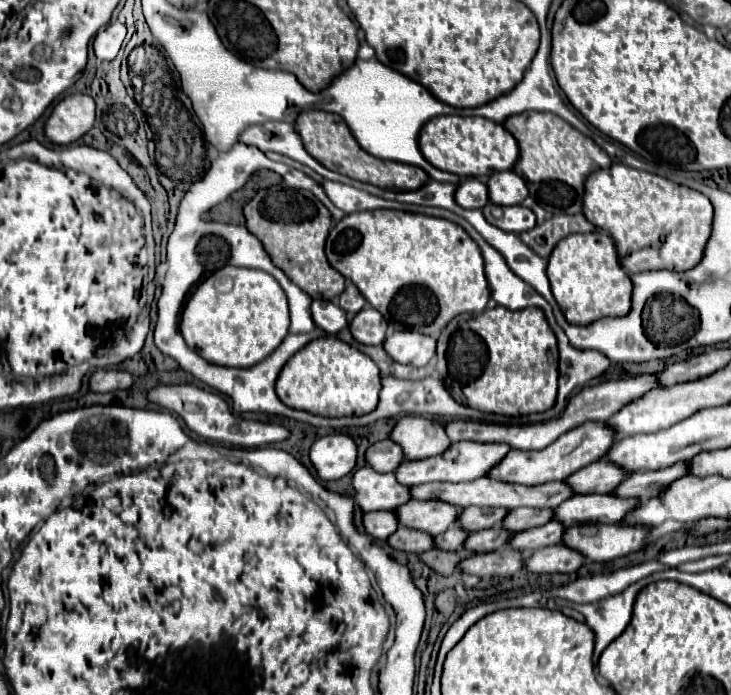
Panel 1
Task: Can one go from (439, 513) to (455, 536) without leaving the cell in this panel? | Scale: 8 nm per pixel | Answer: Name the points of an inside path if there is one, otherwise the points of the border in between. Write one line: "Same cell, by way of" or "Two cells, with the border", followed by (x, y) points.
Two cells, with the border (435, 537), (439, 536), (441, 533), (447, 532), (448, 528), (451, 528), (454, 524), (458, 523)

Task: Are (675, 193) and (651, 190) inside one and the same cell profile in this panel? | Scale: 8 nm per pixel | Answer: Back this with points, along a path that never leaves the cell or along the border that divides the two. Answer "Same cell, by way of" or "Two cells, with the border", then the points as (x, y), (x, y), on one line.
Same cell, by way of (659, 192), (652, 189)

